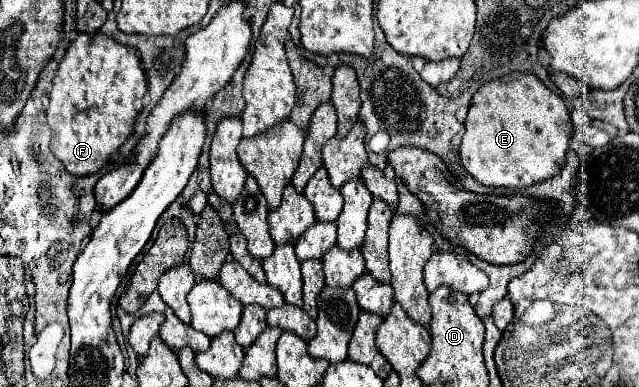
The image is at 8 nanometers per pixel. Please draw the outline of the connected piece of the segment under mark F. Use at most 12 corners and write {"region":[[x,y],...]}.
{"region":[[80,33],[58,65],[50,149],[74,177],[134,133],[136,53]]}

